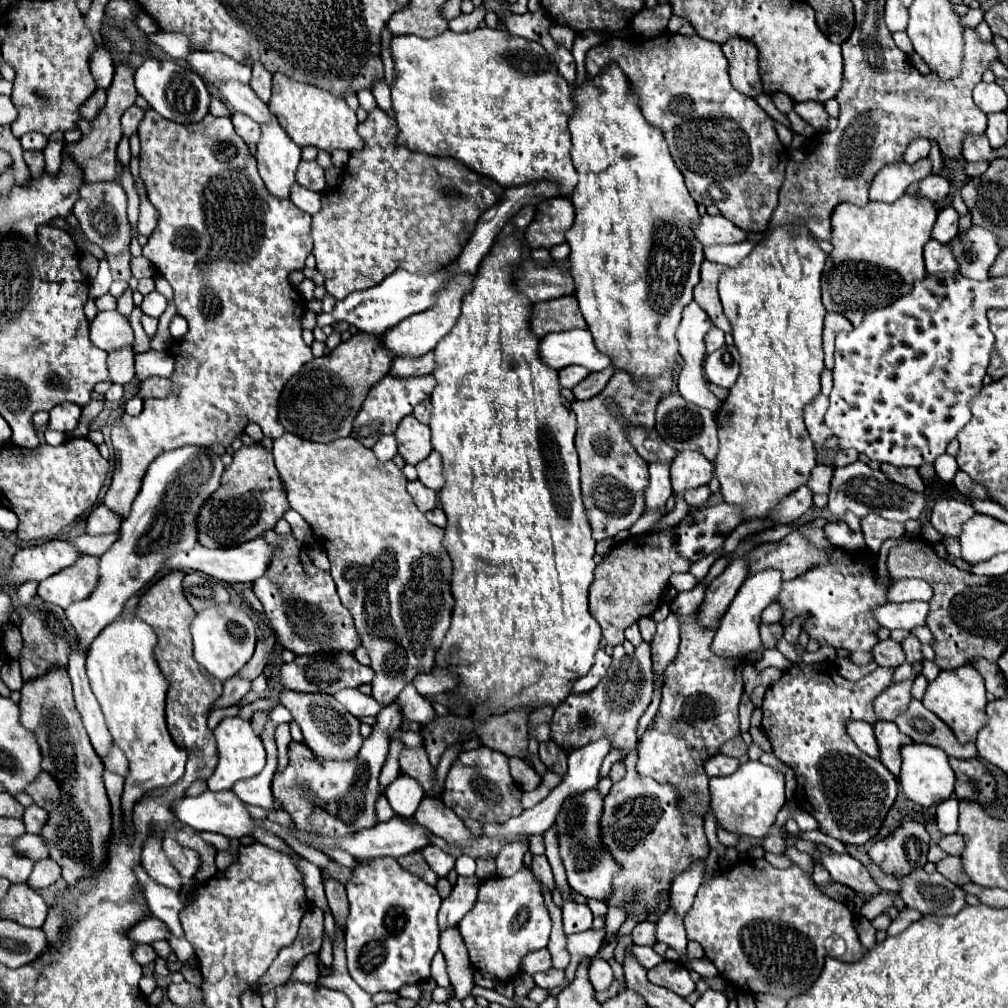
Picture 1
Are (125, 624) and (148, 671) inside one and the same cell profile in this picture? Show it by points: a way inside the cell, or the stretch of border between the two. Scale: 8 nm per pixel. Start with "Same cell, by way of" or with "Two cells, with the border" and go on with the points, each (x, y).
Same cell, by way of (149, 666)

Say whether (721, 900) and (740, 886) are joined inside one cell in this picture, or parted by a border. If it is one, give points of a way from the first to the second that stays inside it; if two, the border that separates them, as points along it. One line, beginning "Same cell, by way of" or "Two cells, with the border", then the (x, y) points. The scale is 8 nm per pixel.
Same cell, by way of (731, 893)

